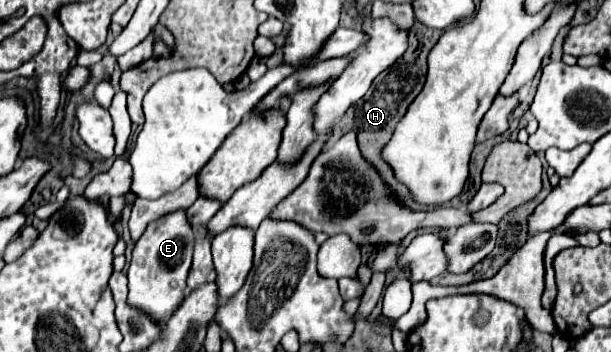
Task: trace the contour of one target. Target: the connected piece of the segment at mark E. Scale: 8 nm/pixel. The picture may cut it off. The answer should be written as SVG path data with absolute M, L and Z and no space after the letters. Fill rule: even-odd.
M177 209L149 223L141 239L135 243L133 259L127 271L129 305L141 307L141 311L153 315L153 319L163 323L183 301L185 279L191 267L193 241L193 227L185 209Z

